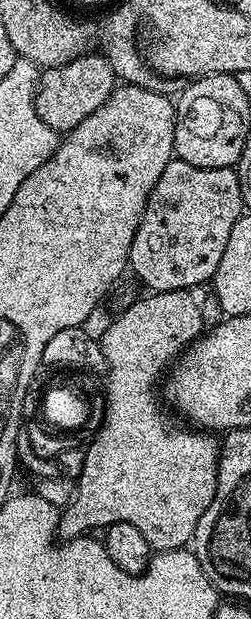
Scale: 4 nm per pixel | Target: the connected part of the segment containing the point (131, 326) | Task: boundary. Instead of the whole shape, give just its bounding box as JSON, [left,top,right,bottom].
[57,289,219,550]

